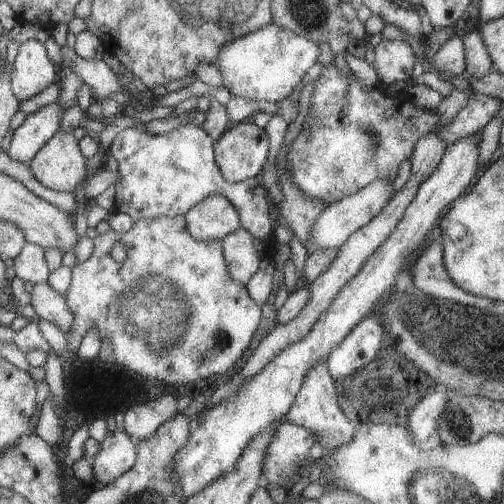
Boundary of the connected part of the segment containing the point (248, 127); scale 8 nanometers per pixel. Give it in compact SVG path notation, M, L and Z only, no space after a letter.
M244 121L230 125L215 143L216 164L230 184L257 178L266 166L268 138L256 124Z

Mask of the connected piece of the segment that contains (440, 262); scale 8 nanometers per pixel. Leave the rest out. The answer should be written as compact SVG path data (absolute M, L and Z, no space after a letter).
M434 240L428 250L418 260L415 260L416 268L412 269L411 275L416 288L428 296L464 304L464 306L474 306L474 308L484 310L486 314L500 318L500 314L496 314L499 311L500 303L470 294L452 282L446 266L444 266L443 254L442 244Z

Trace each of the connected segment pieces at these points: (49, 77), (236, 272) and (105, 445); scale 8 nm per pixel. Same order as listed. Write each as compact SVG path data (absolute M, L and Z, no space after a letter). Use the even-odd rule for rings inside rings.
M32 39L21 45L12 71L14 90L21 102L38 96L61 78L62 67L52 60L46 43Z
M241 226L221 241L224 244L224 256L232 280L244 286L250 283L252 276L255 276L262 266L262 258L256 252L255 239L246 228Z
M126 429L109 432L102 442L102 450L92 459L96 480L108 485L130 472L138 458L138 450L139 441Z

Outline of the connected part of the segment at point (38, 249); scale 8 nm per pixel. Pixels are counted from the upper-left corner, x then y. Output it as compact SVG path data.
M29 242L15 262L15 274L26 282L38 285L49 282L52 276L53 272L46 262L46 249L38 244Z

